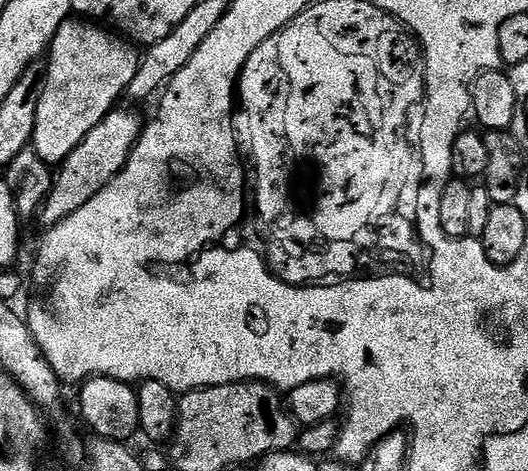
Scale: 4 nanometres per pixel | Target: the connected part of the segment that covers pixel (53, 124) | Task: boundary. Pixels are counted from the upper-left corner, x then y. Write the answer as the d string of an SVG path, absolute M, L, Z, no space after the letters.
M77 16L66 18L47 51L45 87L35 112L31 146L42 161L48 164L64 162L87 132L120 103L117 101L128 91L131 80L135 80L140 63L138 47L122 40L104 25Z

